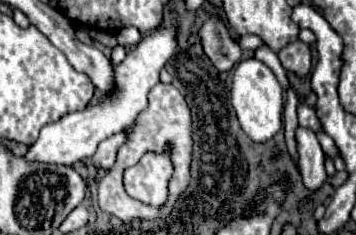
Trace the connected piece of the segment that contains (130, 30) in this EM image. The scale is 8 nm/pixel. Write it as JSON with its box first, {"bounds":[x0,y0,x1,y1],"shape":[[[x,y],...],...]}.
{"bounds":[116,26,140,46],"shape":[[[128,26],[128,28],[122,28],[118,34],[116,34],[116,40],[122,44],[122,46],[136,46],[140,42],[140,32],[134,28],[134,26]]]}

